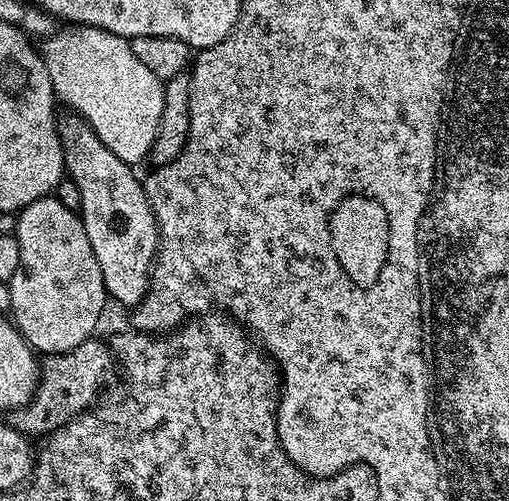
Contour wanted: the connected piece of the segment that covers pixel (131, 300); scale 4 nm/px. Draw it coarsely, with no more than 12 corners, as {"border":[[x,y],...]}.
{"border":[[82,117],[63,170],[112,300],[147,296],[159,225],[136,168]]}

